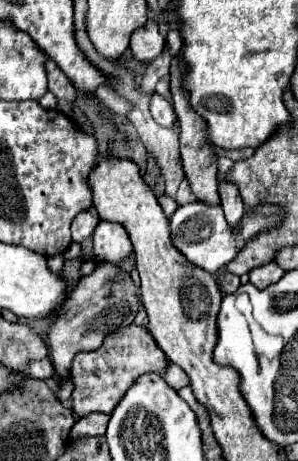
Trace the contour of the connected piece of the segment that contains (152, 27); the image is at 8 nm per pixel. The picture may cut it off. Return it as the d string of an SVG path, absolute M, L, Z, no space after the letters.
M145 22L145 26L137 28L133 34L131 34L131 44L129 44L135 60L139 62L151 62L155 60L163 48L165 48L165 40L163 36L159 34L159 28L155 22Z

